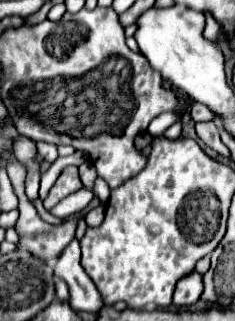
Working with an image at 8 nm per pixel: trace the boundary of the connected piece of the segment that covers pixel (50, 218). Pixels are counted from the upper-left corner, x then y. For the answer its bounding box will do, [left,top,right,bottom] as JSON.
[32,198,64,225]

